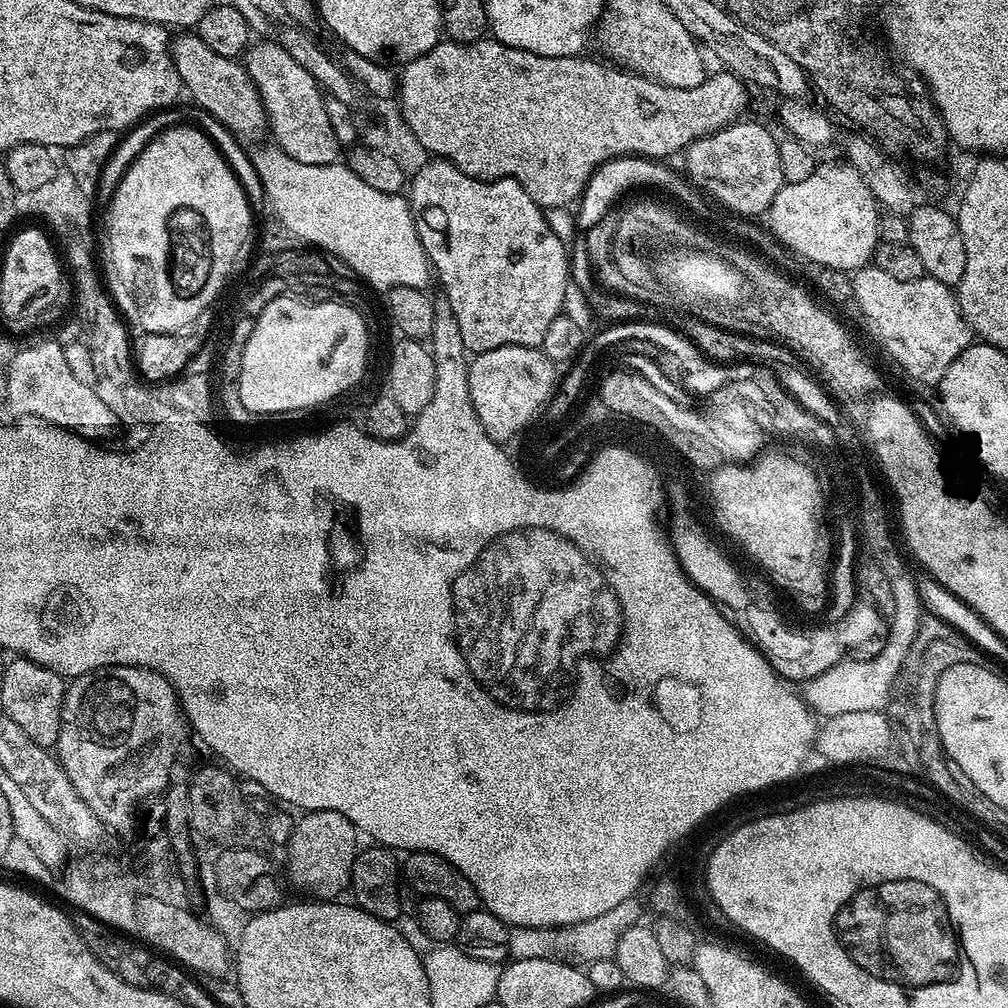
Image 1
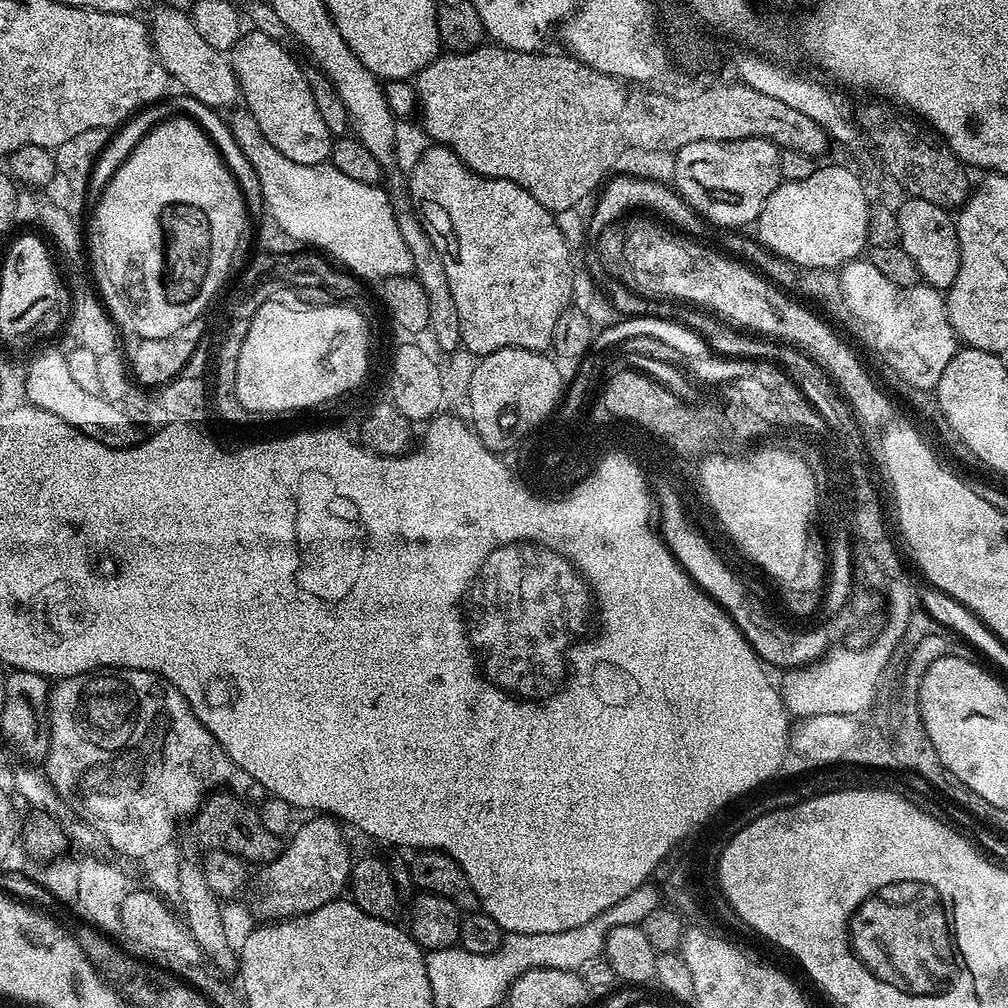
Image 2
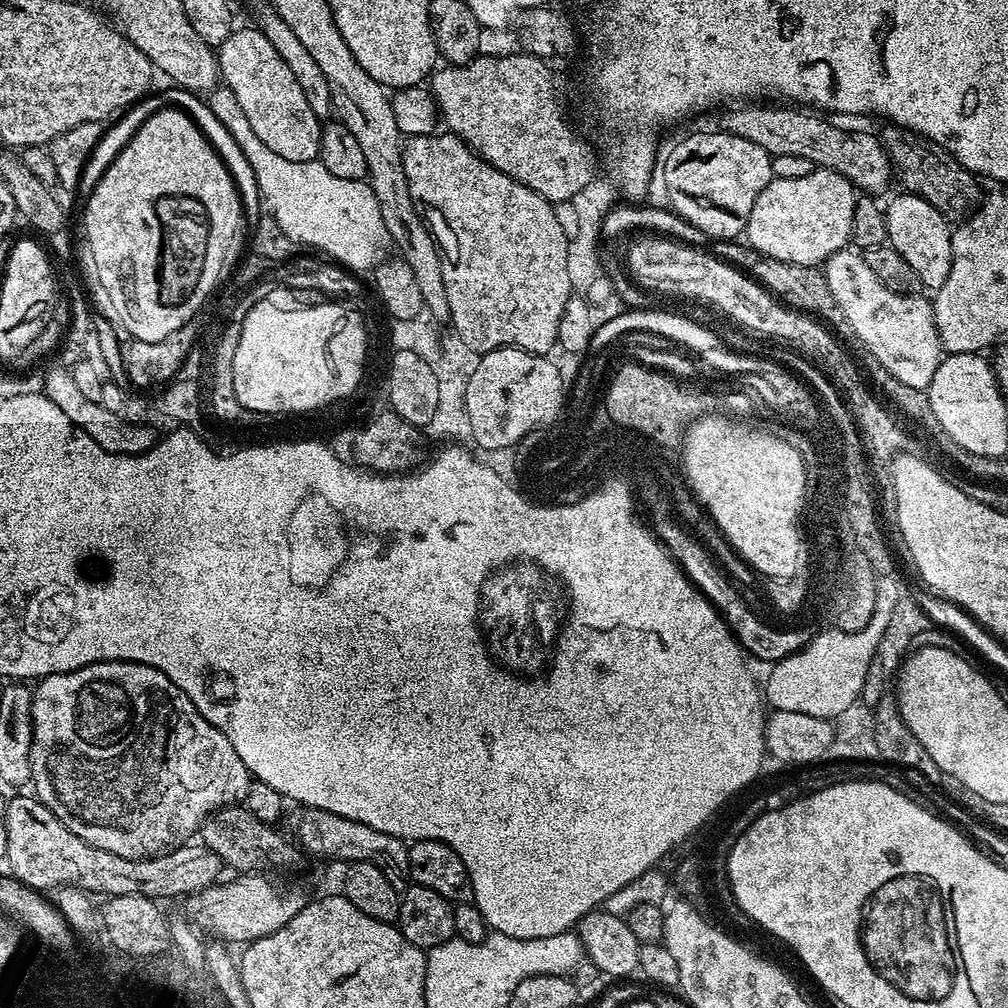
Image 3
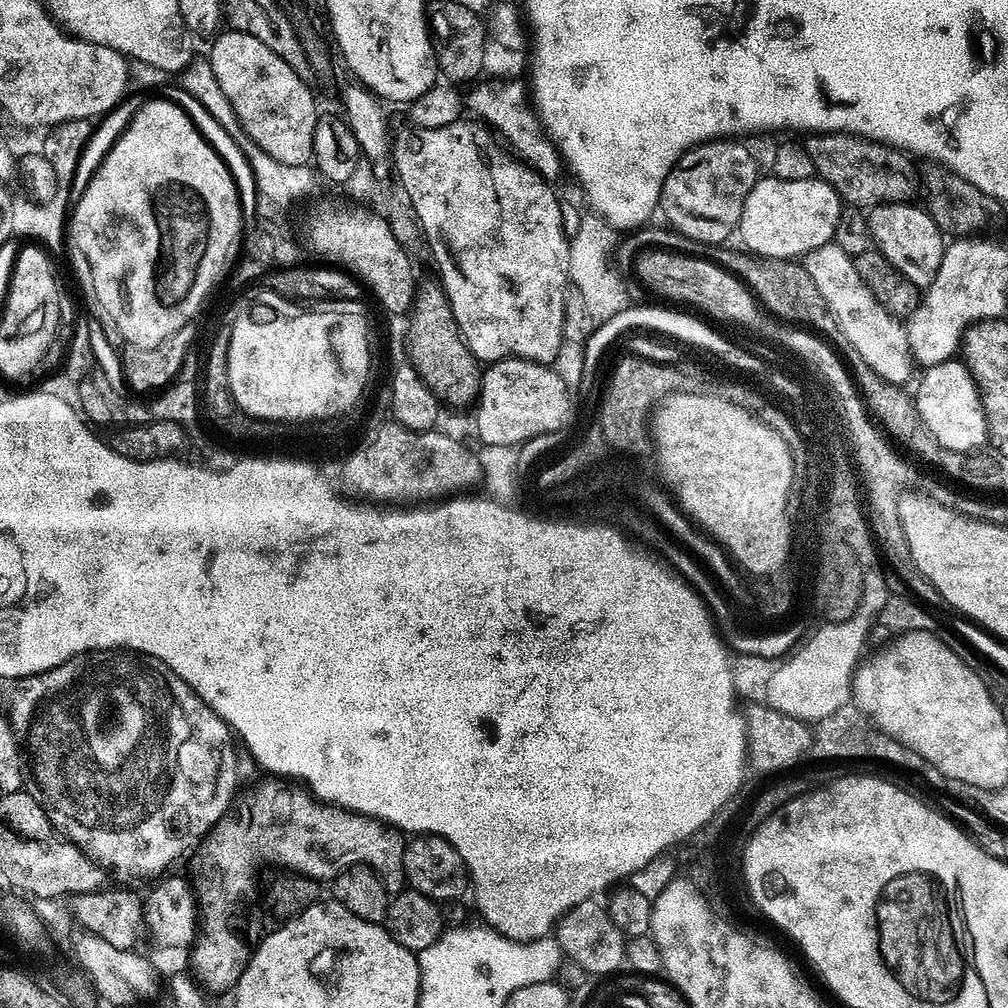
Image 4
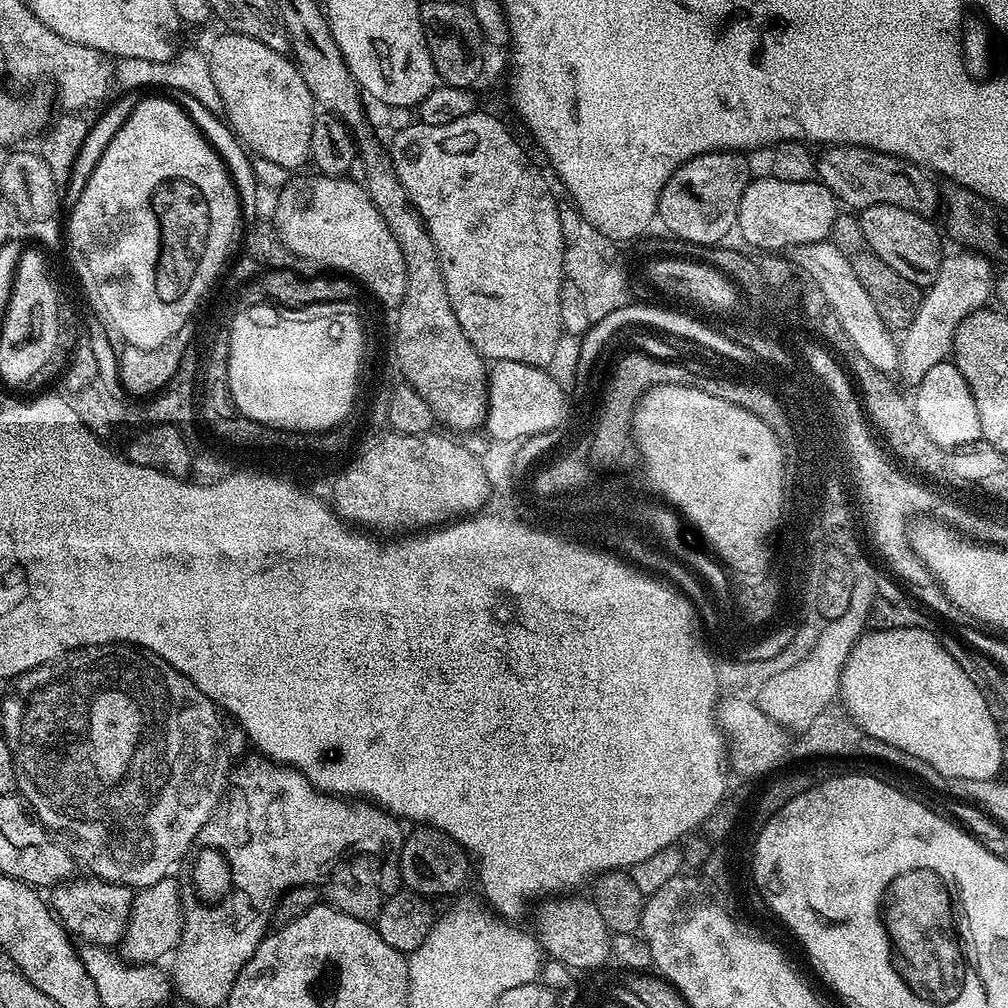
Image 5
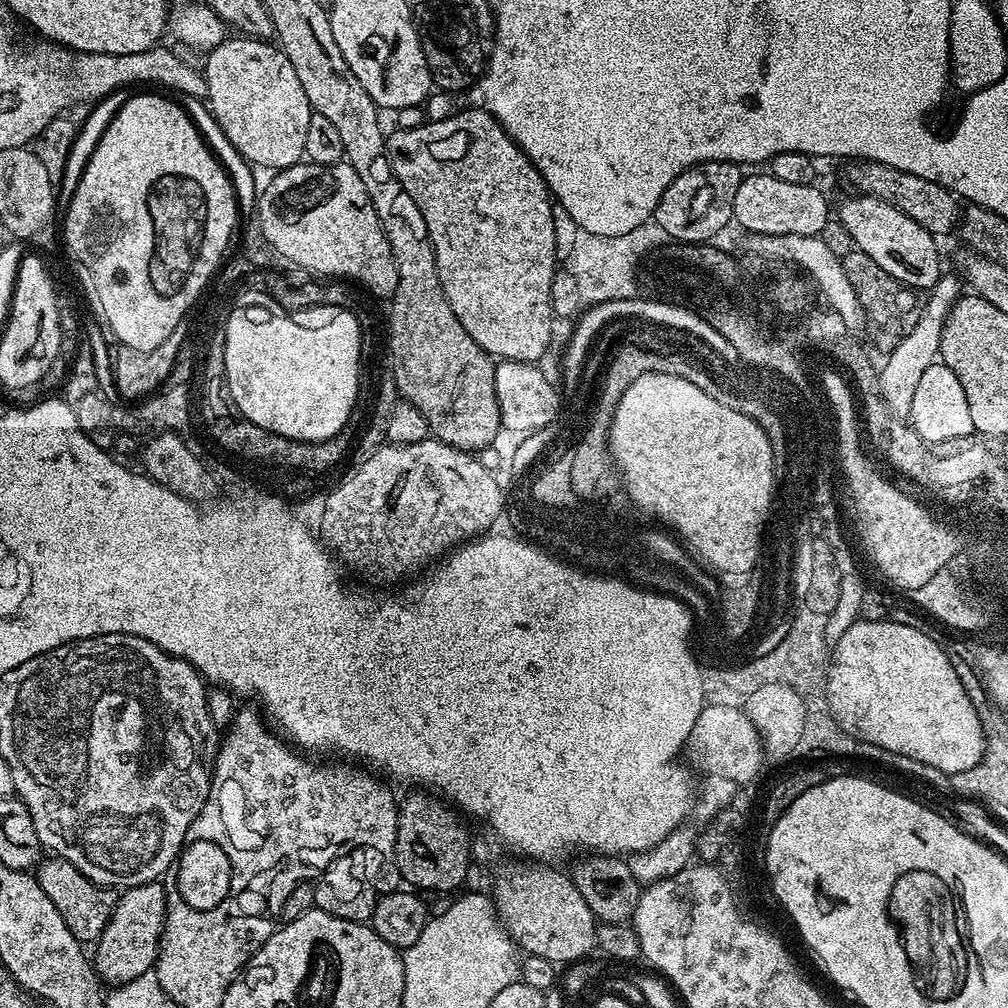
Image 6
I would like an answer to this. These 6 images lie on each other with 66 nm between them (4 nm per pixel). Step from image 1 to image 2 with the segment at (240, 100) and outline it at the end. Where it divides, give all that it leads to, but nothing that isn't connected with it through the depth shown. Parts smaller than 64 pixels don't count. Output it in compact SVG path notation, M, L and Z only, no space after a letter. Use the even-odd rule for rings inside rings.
M171 6L158 9L150 19L150 35L162 66L175 83L177 80L184 87L181 89L187 95L217 110L231 109L231 104L241 99L240 83L231 59L203 40L202 34L194 30L194 22L187 11Z

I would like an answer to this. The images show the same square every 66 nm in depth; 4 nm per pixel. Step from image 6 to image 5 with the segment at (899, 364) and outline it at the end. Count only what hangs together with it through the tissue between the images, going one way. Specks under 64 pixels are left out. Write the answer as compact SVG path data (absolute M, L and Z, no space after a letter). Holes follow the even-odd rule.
M956 250L953 256L945 255L932 284L927 285L921 295L920 305L914 318L903 329L900 346L900 367L898 376L909 386L915 386L926 378L930 366L938 366L949 359L952 339L958 326L971 312L979 312L994 296L994 275L987 255L975 250ZM904 336L904 340L903 340ZM901 376L901 377L900 377Z

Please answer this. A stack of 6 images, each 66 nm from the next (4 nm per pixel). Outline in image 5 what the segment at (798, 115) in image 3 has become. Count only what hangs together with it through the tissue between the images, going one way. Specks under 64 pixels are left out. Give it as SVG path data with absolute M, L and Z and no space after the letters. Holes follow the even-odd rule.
M834 144L821 152L824 153L818 156L819 183L825 184L845 209L863 210L870 206L889 204L919 216L932 218L935 212L937 215L942 204L941 193L932 182L933 177L919 164L853 144Z

